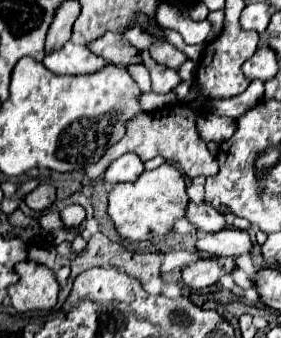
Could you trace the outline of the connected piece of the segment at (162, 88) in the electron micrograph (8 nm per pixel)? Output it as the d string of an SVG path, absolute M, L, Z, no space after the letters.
M148 50L142 52L142 58L144 58L144 66L150 70L150 76L152 76L152 90L156 94L166 94L166 92L172 92L178 84L180 84L180 76L176 70L172 68L164 68L160 64L156 64Z

